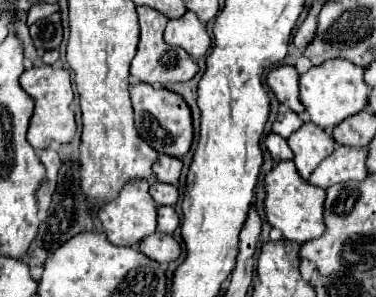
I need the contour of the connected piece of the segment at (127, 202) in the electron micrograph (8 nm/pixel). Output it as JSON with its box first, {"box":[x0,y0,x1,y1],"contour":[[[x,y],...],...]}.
{"box":[95,179,157,245],"contour":[[[147,179],[127,181],[119,191],[119,195],[113,201],[99,207],[95,215],[101,221],[101,229],[107,235],[107,239],[115,245],[137,245],[143,237],[155,233],[157,229],[157,205],[149,195]]]}

